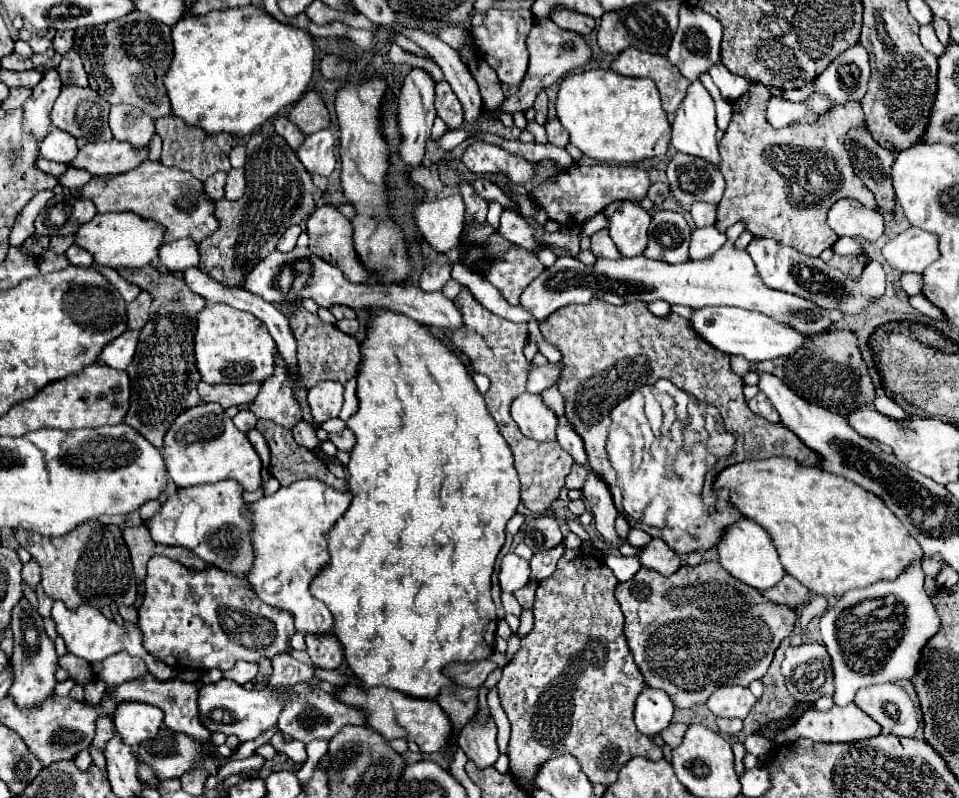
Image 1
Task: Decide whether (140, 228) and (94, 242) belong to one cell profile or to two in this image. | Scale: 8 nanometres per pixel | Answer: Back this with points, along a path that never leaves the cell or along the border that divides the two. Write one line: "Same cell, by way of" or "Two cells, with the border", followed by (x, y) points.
Same cell, by way of (107, 234)

